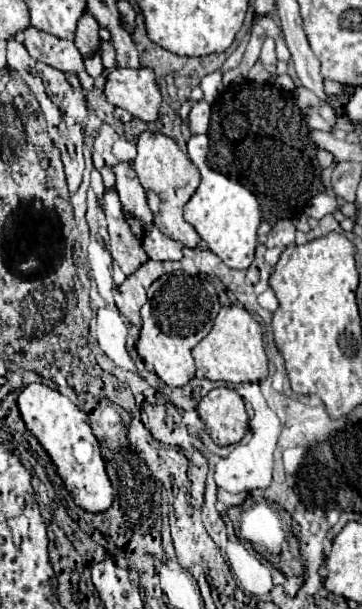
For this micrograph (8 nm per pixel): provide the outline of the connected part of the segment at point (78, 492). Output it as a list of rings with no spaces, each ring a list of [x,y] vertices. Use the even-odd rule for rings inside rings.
[[[31,383],[23,387],[17,405],[27,429],[37,437],[55,463],[57,473],[63,479],[65,489],[71,493],[75,505],[91,513],[107,511],[113,497],[113,487],[105,473],[105,461],[99,453],[99,443],[91,433],[87,413],[81,411],[69,397],[43,383]]]

